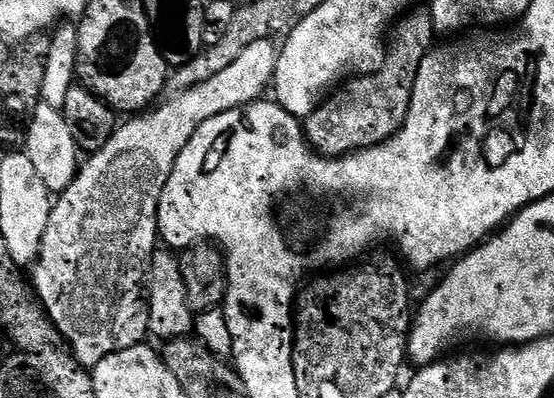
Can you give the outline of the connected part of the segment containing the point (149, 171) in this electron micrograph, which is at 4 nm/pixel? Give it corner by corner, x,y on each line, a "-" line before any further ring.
272,40
253,41
253,45
249,45
249,49
245,49
237,61
233,61
233,65
217,73
217,77
209,77
209,81
188,91
172,94
168,103
160,102
154,109
128,118
131,119
128,123
120,122
106,145
94,152
88,158
91,159
88,163
86,160
78,168
75,180
54,200
39,257
33,264
29,279
48,319
65,343
67,339
66,346
80,367
98,368
105,357
121,349
138,347
146,340
143,338
148,338
150,305
145,284
149,279
151,258
160,242
157,213
169,173
173,173
173,165
181,149
189,145
193,133
197,133
197,129
209,121
209,117
254,103
266,87
268,90
272,86
278,60
279,52

